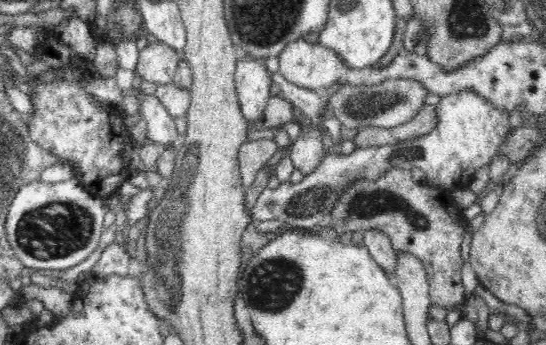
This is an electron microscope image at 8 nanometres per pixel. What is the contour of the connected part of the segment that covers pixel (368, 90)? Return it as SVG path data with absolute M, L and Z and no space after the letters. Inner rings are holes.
M395 79L363 85L341 85L335 95L326 100L325 117L336 117L349 128L368 126L395 127L411 120L424 104L427 90L415 80Z

